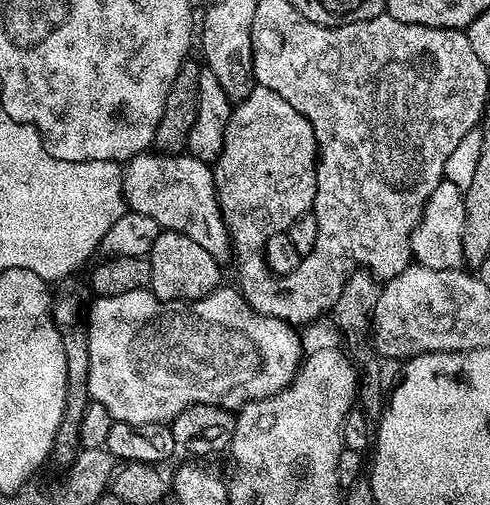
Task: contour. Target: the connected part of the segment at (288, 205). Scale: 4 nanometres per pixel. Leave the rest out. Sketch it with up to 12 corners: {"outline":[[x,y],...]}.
{"outline":[[254,84],[211,168],[242,290],[312,210],[315,131]]}

